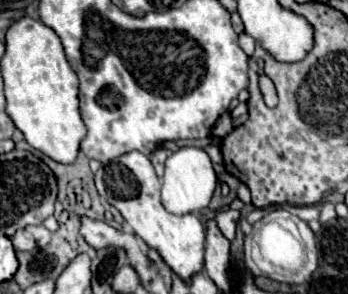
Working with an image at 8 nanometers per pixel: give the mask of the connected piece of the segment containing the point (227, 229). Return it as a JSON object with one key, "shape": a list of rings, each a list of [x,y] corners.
{"shape":[[[232,209],[218,211],[216,223],[218,223],[218,227],[220,227],[220,231],[222,231],[222,235],[224,235],[226,239],[234,239],[238,217],[240,217],[240,211],[232,211]]]}

